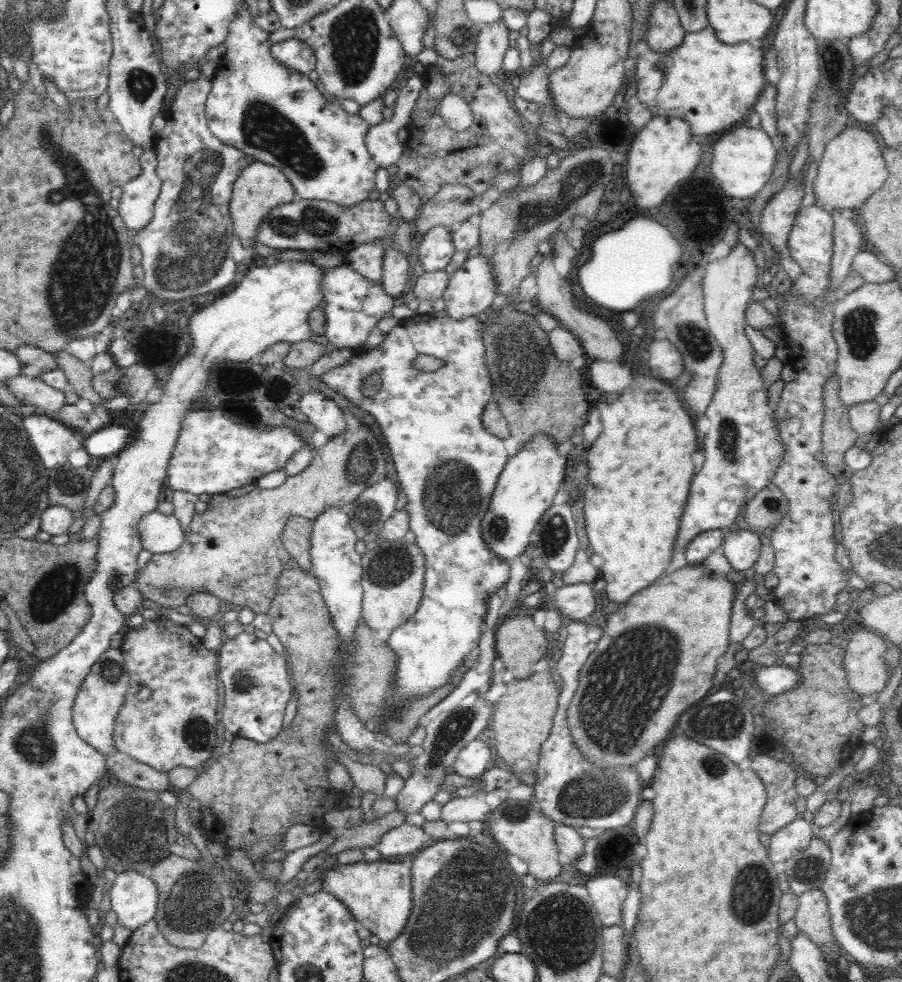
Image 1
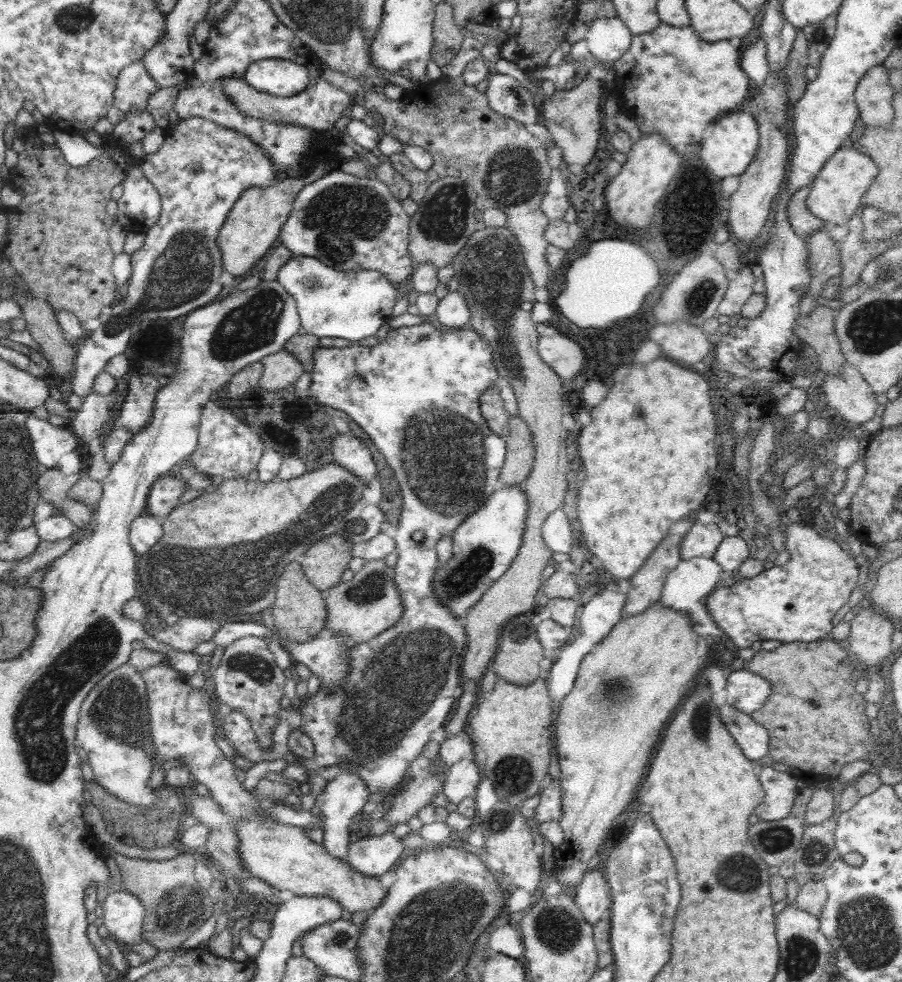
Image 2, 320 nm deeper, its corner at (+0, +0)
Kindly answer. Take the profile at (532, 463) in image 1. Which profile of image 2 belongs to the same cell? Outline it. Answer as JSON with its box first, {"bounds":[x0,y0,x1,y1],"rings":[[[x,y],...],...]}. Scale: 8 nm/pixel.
{"bounds":[433,485,528,616],"rings":[[[506,485],[495,491],[476,512],[467,516],[451,534],[453,548],[452,558],[443,565],[439,564],[433,578],[433,591],[440,604],[447,606],[454,616],[462,616],[463,612],[474,606],[483,594],[497,581],[516,558],[522,544],[525,518],[528,510],[528,495],[518,485]]]}

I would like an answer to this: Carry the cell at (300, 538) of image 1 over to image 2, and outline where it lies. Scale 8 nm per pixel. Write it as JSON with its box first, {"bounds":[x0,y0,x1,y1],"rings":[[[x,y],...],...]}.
{"bounds":[301,532,354,591],"rings":[[[337,532],[329,534],[307,547],[301,562],[310,584],[319,591],[329,590],[340,583],[340,577],[352,560],[354,544]]]}

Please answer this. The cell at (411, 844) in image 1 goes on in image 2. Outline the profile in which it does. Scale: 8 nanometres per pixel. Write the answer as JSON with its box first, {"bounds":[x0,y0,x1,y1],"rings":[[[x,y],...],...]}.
{"bounds":[346,832,405,878],"rings":[[[386,832],[382,836],[350,842],[346,861],[354,870],[379,878],[399,863],[405,849],[402,840],[396,838],[393,832]]]}

